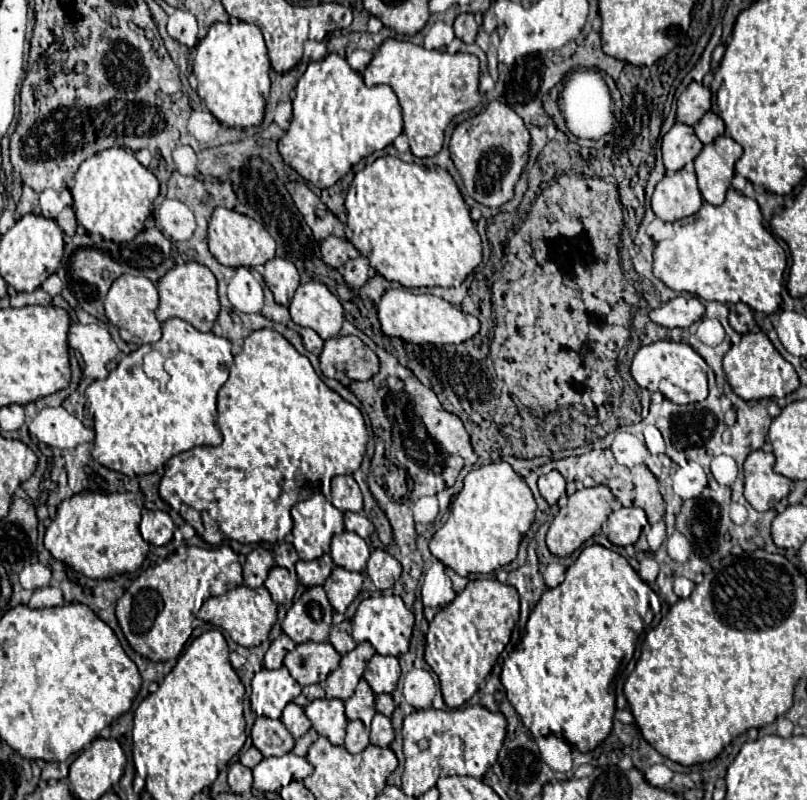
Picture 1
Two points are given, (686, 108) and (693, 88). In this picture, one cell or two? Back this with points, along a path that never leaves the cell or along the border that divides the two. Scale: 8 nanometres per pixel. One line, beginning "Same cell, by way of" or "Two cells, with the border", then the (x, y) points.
Same cell, by way of (687, 98)

